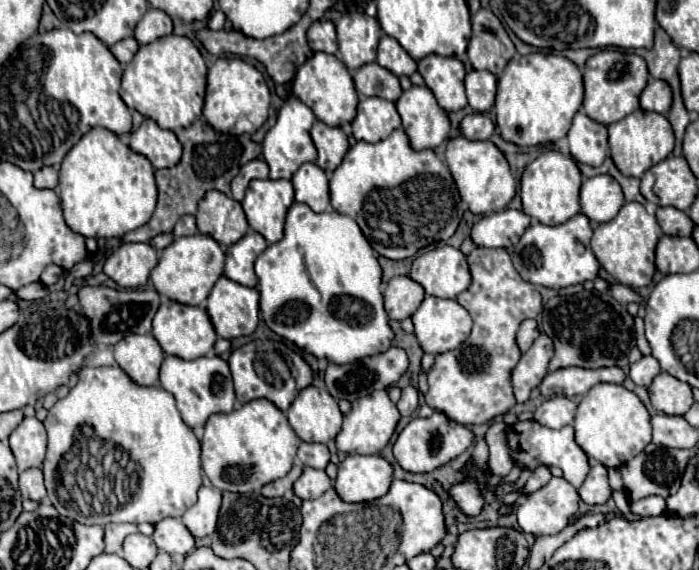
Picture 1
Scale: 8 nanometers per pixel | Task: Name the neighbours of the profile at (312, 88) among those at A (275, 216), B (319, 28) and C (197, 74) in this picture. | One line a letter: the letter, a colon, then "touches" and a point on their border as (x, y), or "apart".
A: apart
B: touches (326, 52)
C: apart

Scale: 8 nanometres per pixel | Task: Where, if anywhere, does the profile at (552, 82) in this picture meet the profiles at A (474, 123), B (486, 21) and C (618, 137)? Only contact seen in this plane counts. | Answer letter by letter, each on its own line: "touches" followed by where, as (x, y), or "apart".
A: touches (495, 123)
B: touches (506, 65)
C: apart

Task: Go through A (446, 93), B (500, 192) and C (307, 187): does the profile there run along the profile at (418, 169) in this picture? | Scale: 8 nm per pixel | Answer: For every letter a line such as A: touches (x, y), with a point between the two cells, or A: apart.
A: apart
B: touches (455, 183)
C: touches (329, 192)

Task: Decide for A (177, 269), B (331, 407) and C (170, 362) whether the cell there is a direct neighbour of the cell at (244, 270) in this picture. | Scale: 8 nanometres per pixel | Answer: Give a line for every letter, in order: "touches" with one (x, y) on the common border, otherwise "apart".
A: touches (224, 261)
B: apart
C: apart

